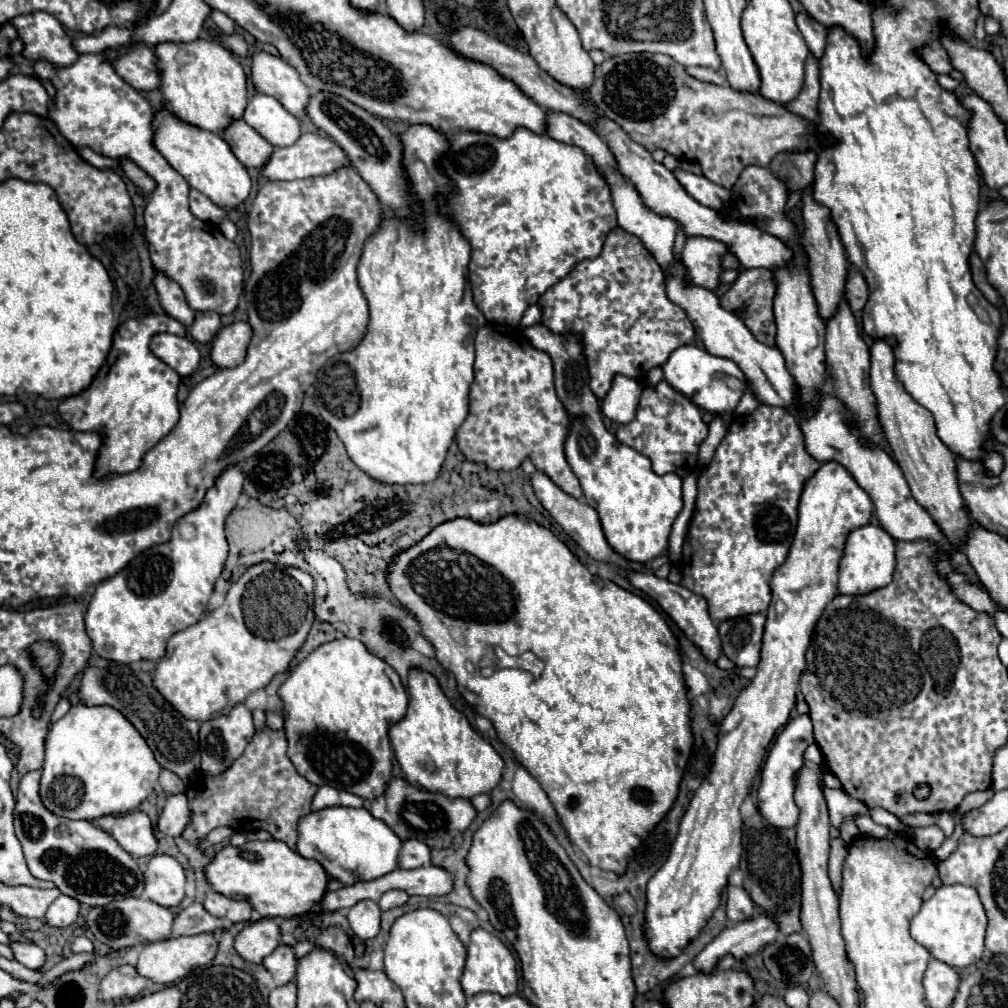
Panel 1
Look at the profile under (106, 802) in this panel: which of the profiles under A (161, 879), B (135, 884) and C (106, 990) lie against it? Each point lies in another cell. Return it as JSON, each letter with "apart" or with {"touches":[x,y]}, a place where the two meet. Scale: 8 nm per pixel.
{"A":"apart","B":{"touches":[54,812]},"C":"apart"}

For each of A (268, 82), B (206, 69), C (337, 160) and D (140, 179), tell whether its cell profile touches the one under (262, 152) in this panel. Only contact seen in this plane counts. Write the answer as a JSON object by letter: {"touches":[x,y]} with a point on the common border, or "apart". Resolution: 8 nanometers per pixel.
{"A":"apart","B":{"touches":[229,123]},"C":{"touches":[267,159]},"D":"apart"}

